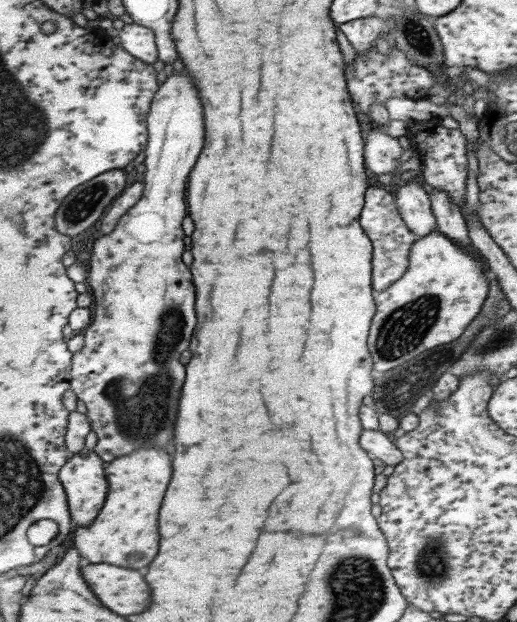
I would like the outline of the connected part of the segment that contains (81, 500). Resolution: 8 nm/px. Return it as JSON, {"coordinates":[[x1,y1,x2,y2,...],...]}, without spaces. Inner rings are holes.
{"coordinates":[[84,447,76,454,69,456,58,471,57,477,66,495,70,520,78,529,84,529,94,520,106,498,107,480,103,463,93,450]]}

